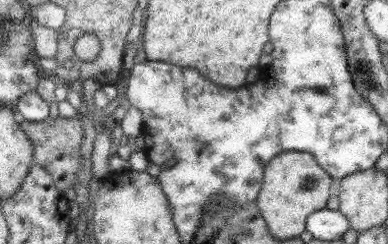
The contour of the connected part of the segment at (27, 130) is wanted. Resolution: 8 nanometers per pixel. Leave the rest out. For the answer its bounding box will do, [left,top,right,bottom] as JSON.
[20,116,84,193]

